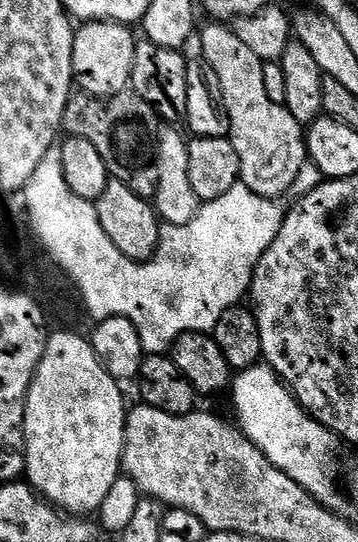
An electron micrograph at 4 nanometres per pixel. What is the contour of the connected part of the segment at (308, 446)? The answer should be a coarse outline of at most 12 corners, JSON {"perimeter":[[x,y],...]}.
{"perimeter":[[264,362],[233,377],[248,440],[321,504],[333,433]]}

